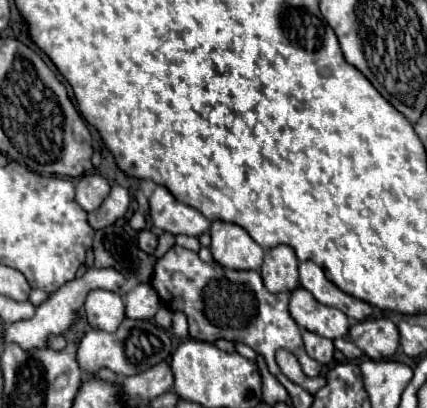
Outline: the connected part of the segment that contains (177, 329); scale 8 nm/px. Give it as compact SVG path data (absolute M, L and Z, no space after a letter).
M175 311L171 333L173 333L175 337L187 337L187 317L185 317L185 313L177 313L177 311Z

